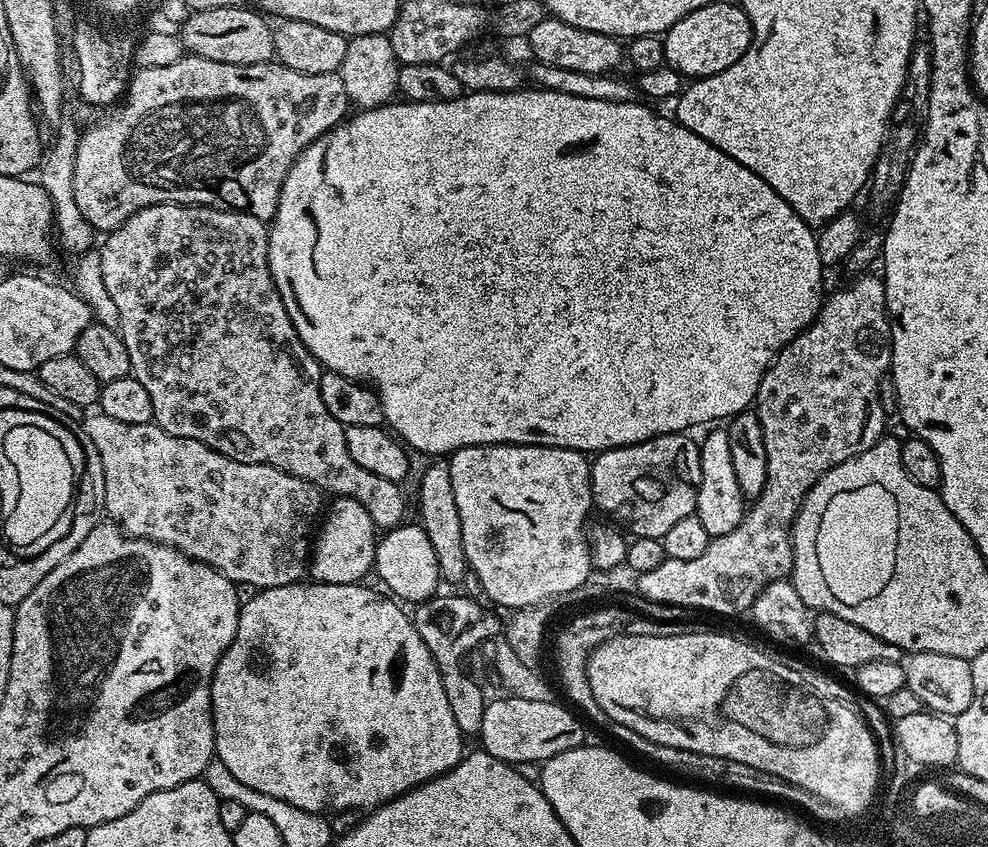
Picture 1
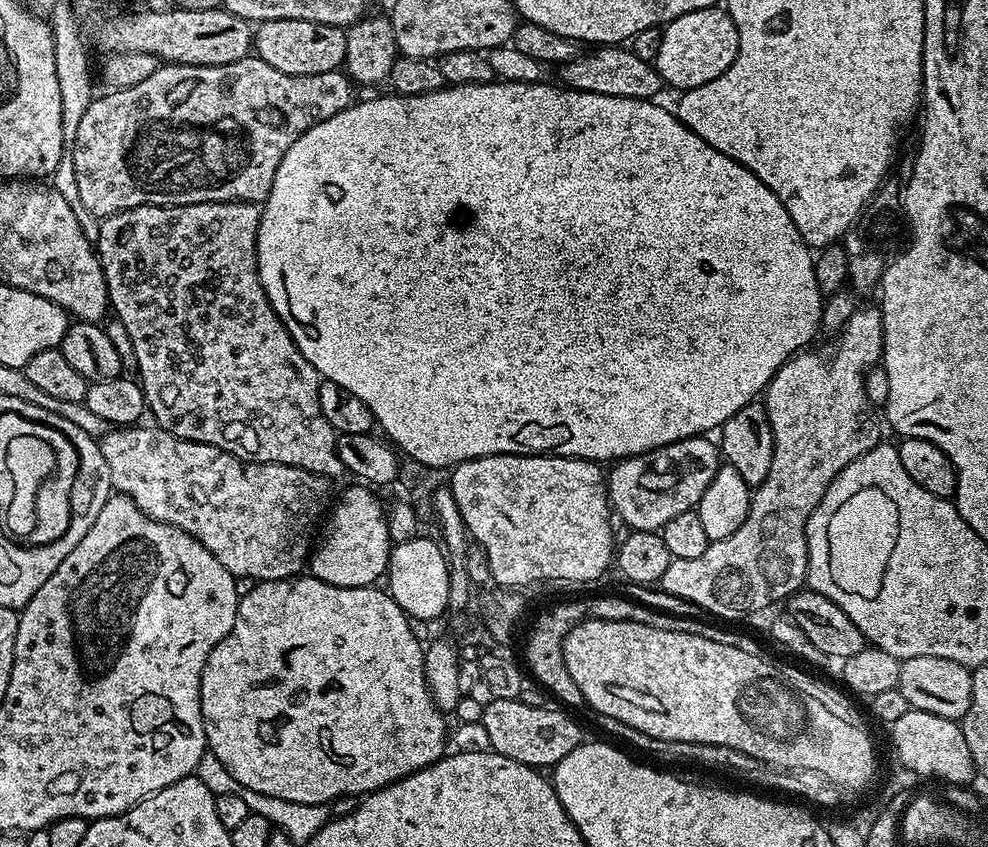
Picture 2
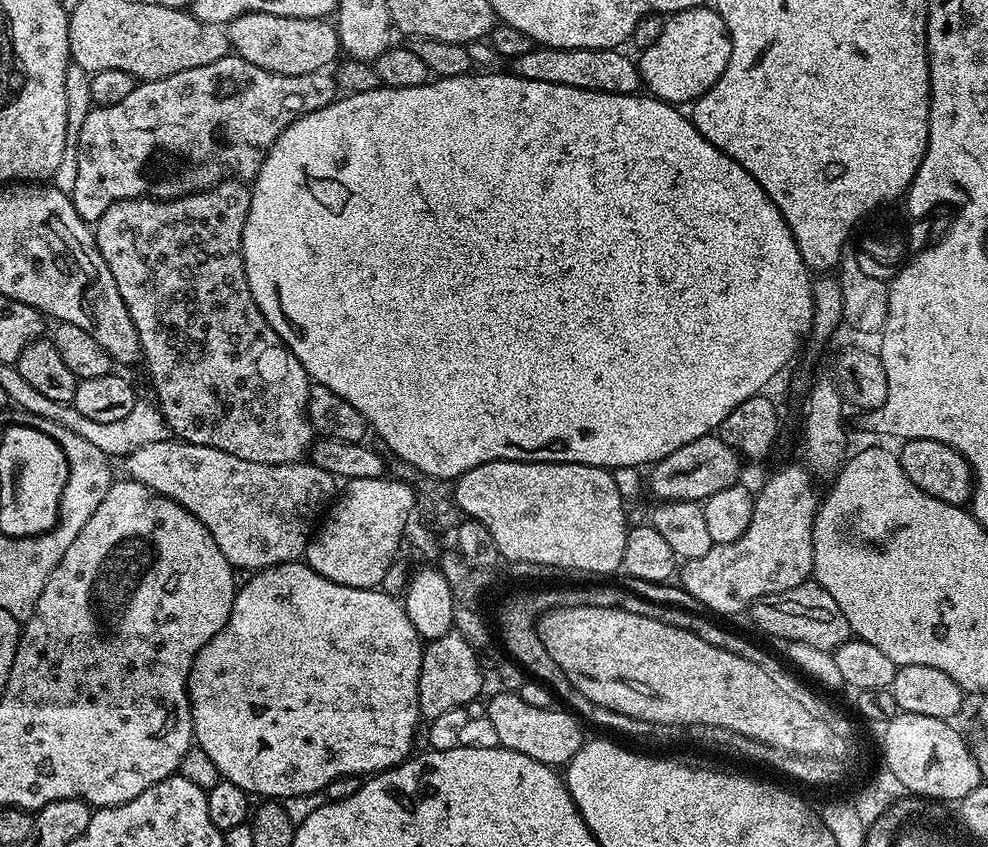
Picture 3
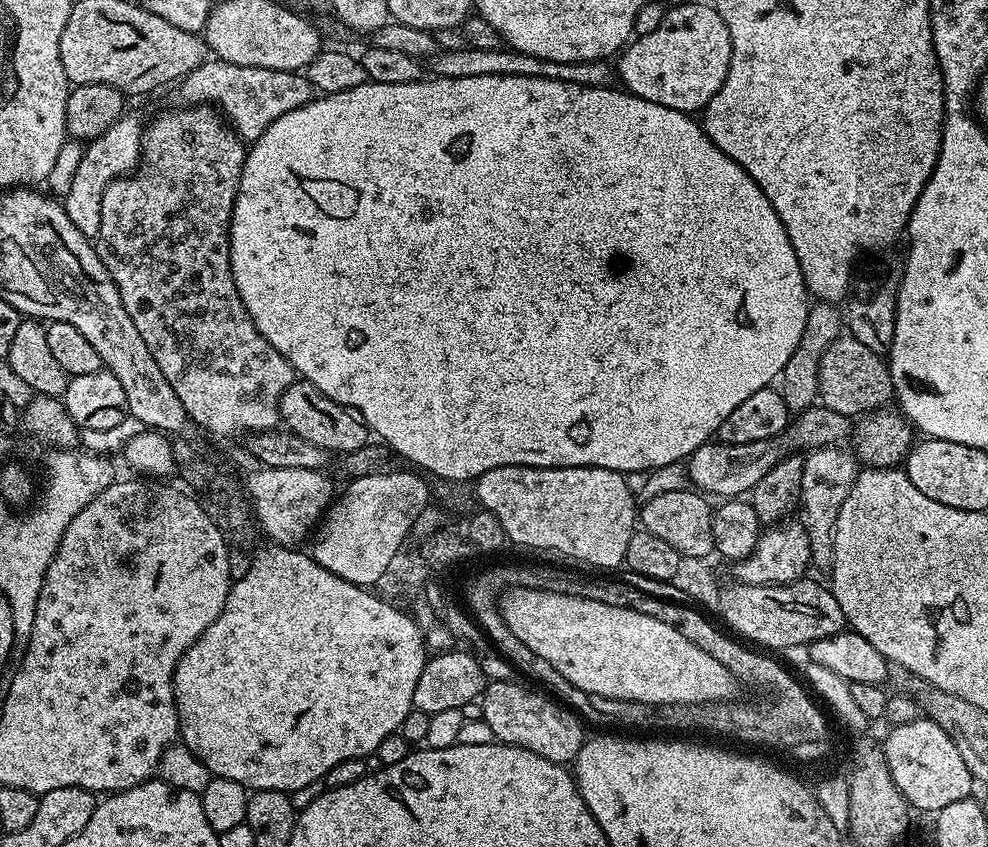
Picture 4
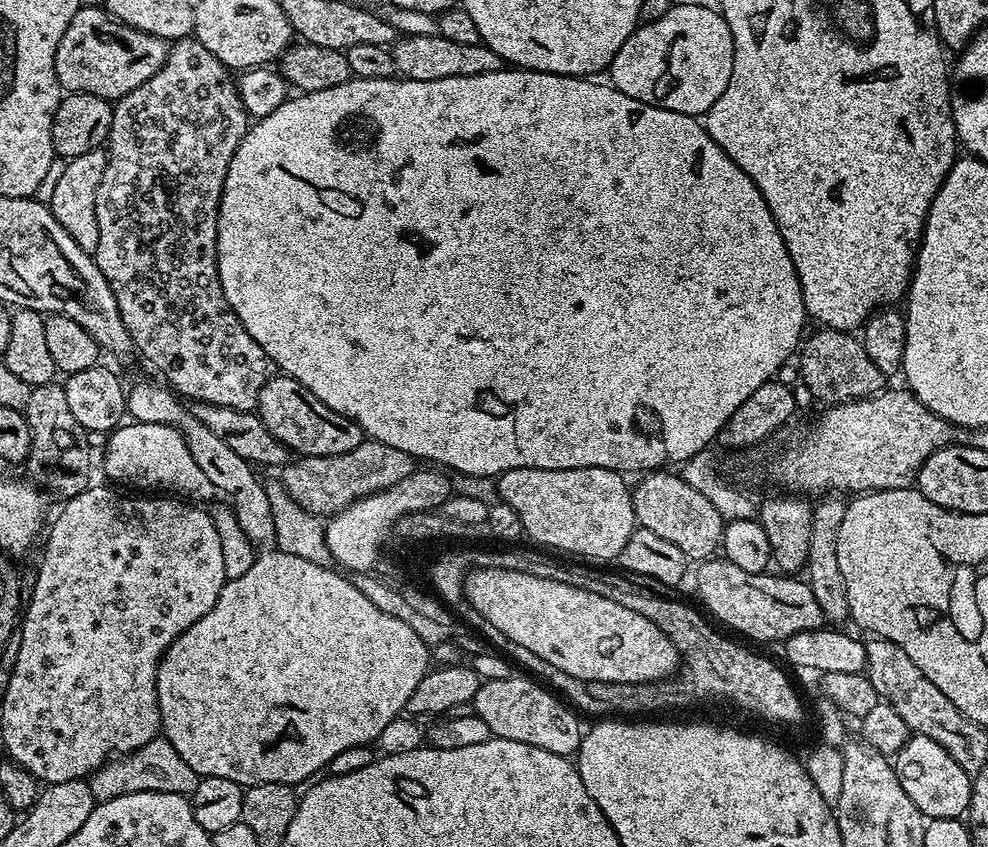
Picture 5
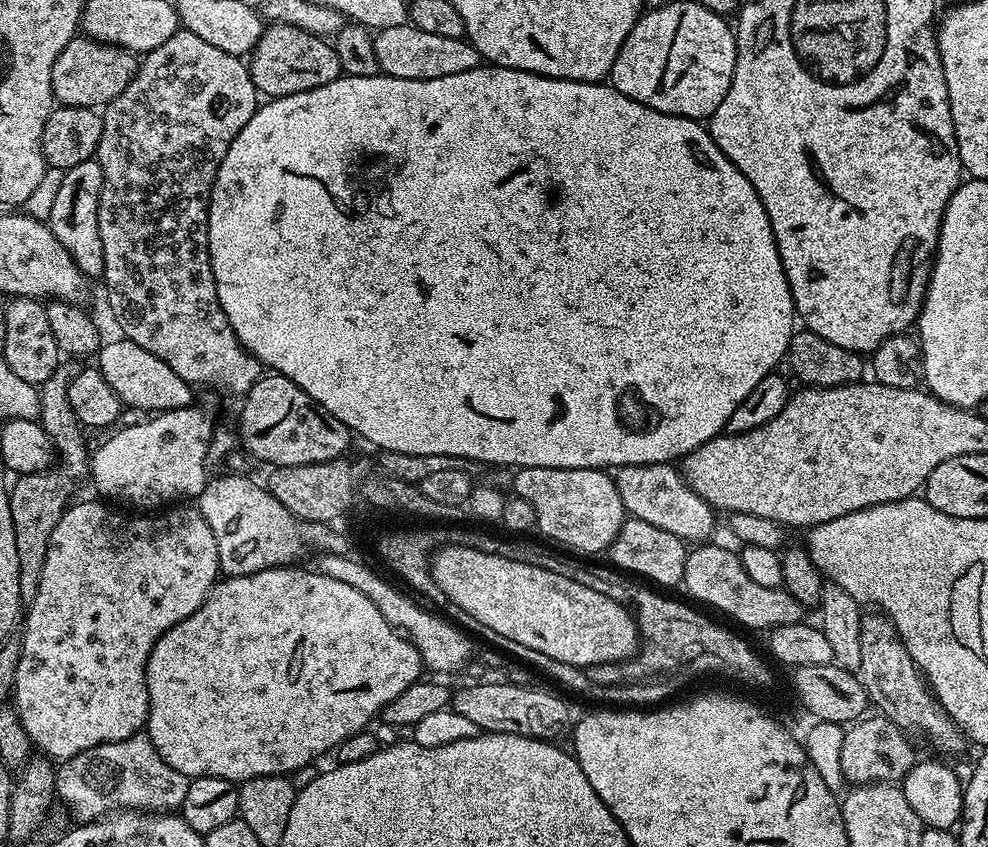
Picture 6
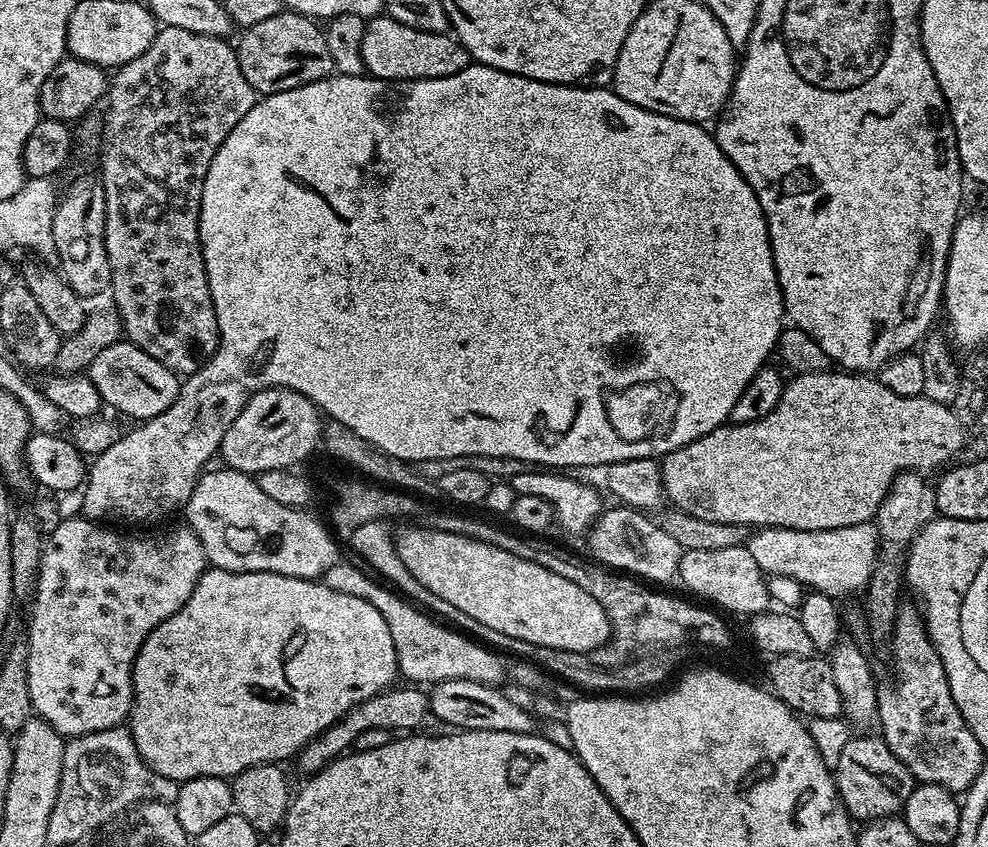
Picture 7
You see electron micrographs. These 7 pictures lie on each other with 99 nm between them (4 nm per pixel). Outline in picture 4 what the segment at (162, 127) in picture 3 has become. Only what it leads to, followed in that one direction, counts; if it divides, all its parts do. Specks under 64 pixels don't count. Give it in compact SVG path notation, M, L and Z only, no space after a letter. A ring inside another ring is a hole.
M205 59L179 85L188 106L212 106L222 110L229 125L245 142L258 139L282 114L298 110L314 98L314 89L303 71L266 70L254 66L234 66L225 60ZM120 116L114 126L110 126L98 138L87 141L82 162L78 162L78 171L74 182L70 182L67 192L63 193L62 203L70 222L78 226L82 235L95 238L100 235L100 211L102 194L106 186L117 178L123 178L139 165L142 159L142 123L136 116Z

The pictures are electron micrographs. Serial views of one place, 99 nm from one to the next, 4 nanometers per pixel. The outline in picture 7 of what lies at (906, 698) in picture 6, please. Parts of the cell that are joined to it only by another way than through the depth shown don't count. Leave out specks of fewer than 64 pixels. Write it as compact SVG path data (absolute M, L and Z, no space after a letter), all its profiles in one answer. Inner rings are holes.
M919 471L900 472L891 484L881 506L876 511L875 526L880 538L880 559L877 559L875 570L864 589L864 612L868 620L871 636L876 640L887 641L896 624L896 614L901 603L900 590L904 588L903 573L894 564L891 558L900 557L908 550L913 538L929 523L935 519L936 492L935 487L926 482L925 476Z

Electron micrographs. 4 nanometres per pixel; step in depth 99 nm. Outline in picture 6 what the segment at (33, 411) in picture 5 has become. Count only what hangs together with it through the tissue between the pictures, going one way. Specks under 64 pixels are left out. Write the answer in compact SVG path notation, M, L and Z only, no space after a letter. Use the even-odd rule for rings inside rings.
M68 358L65 359L58 367L54 370L54 374L50 374L50 378L46 378L46 382L44 384L39 385L38 391L40 394L40 418L39 424L43 426L46 430L46 434L50 438L50 442L52 443L52 447L54 449L55 459L58 461L53 463L52 467L45 468L43 472L35 472L34 474L30 474L29 476L17 475L15 477L16 485L11 485L8 501L10 502L10 518L14 518L14 543L18 546L18 590L20 591L20 599L24 602L31 602L34 598L34 594L38 590L38 582L42 582L42 566L46 566L46 546L50 546L50 534L54 534L54 526L58 526L58 518L62 518L62 514L69 508L70 501L73 499L72 491L75 490L76 487L80 484L80 479L87 477L90 472L90 444L88 448L88 444L84 441L84 435L86 435L85 429L82 427L79 418L74 414L74 410L68 404L68 387L70 386L70 382L79 374L80 369L82 367L81 361L76 358Z

